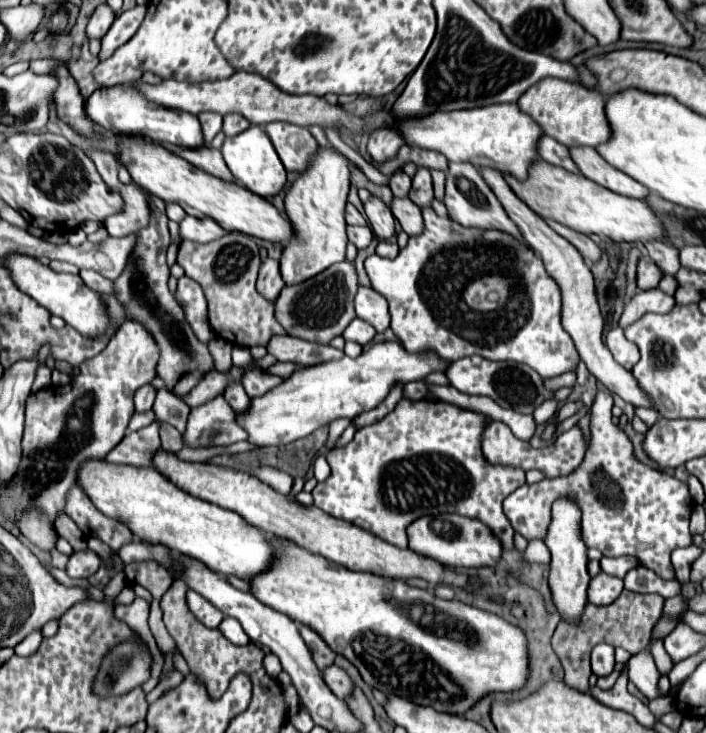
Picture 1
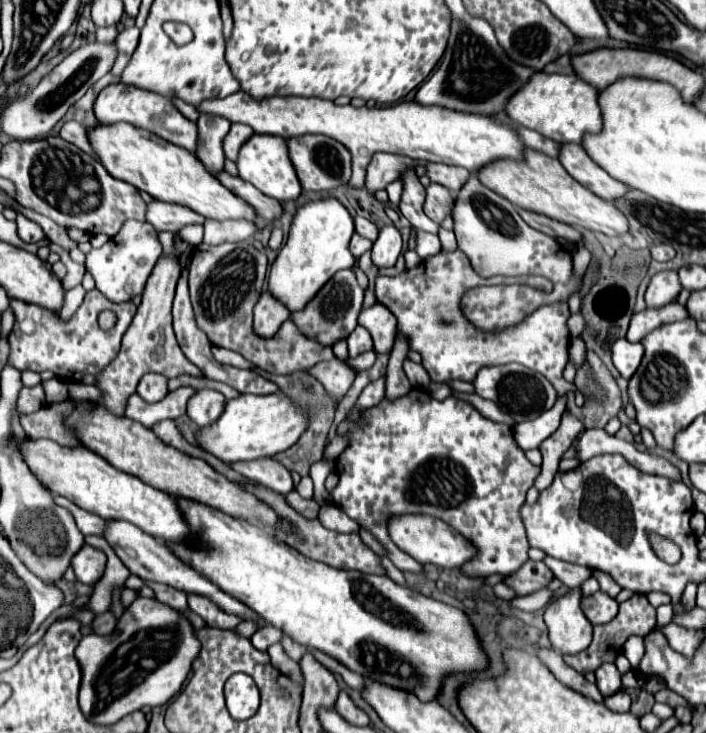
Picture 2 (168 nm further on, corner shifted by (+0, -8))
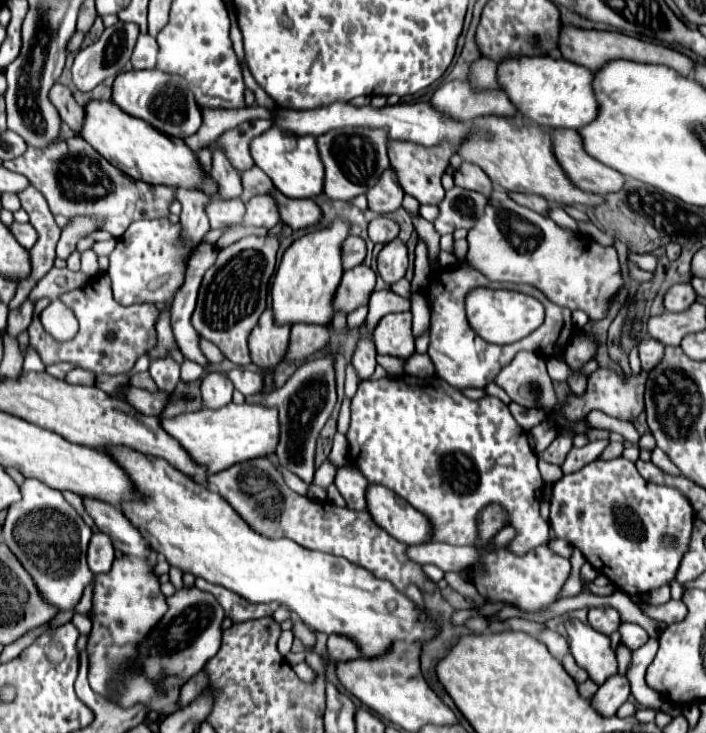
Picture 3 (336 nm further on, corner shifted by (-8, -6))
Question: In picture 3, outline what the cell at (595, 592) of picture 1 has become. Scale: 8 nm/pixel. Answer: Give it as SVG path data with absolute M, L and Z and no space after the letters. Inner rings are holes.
M610 607L590 609L588 611L588 625L604 635L612 635L620 625L620 615L616 609L610 609Z

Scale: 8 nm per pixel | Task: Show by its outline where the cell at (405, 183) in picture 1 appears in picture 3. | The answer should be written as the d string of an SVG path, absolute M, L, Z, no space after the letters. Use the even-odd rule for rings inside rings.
M392 139L388 145L388 155L390 155L392 171L396 173L402 189L408 195L418 199L422 205L436 205L444 199L446 191L442 187L442 175L446 167L450 165L450 157L456 155L456 149L448 141L438 143L434 147L424 147L424 145L402 141L402 139Z

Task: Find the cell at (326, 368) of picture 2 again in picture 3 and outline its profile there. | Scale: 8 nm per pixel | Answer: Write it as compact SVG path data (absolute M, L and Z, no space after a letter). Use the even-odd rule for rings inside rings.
M344 399L342 409L340 409L340 417L338 417L338 431L340 431L342 435L346 435L348 425L350 425L350 401Z

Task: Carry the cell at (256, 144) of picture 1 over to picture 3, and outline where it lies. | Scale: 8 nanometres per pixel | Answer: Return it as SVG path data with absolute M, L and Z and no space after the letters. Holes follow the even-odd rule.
M276 125L264 135L258 135L250 143L250 153L254 163L268 173L274 187L286 197L316 197L324 187L324 163L316 149L316 137L312 135L292 135L280 131Z

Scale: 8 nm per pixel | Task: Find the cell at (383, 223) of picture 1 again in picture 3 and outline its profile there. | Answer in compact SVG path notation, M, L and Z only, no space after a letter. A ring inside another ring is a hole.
M400 239L390 241L378 255L378 273L386 285L394 285L406 275L408 251Z

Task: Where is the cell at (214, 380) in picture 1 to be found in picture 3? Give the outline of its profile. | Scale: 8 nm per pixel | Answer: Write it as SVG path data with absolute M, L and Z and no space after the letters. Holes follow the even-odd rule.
M184 359L184 363L182 363L182 379L184 381L194 381L194 379L203 377L203 375L202 365L198 365L198 363L190 361L190 359Z

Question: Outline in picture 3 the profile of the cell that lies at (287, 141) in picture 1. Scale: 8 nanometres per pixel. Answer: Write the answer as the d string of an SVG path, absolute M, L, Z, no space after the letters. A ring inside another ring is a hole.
M344 127L334 129L318 137L318 151L326 167L324 193L330 199L352 201L354 197L366 193L376 185L380 175L390 167L388 153L388 129L368 129L368 127Z

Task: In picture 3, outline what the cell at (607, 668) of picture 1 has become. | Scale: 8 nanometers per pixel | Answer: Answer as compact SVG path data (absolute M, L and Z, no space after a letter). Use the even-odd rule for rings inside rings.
M612 675L606 679L604 685L594 693L592 707L606 717L612 717L622 703L626 703L630 697L630 683L622 675Z

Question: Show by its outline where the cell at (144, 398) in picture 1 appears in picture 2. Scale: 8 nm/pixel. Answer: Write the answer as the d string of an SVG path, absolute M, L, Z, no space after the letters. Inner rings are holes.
M148 373L140 379L138 383L138 391L136 391L146 403L156 403L160 399L166 397L168 389L166 389L166 377L160 377L156 373Z

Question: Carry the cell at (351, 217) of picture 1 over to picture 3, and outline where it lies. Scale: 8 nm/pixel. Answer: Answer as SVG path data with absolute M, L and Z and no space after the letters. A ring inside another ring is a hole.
M376 217L368 227L368 237L372 243L390 243L398 235L398 225L388 217Z

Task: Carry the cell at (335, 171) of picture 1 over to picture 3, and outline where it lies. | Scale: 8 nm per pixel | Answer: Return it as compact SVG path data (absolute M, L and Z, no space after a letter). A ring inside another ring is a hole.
M336 219L328 229L318 229L294 241L274 275L272 283L272 313L276 325L328 325L332 319L332 299L342 279L342 259L340 259L340 243L348 237L348 223Z

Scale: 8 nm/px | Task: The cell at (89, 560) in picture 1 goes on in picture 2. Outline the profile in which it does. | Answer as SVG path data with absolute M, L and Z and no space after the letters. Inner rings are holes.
M82 545L82 549L72 557L72 569L76 573L76 579L86 585L94 585L106 565L106 555L90 545Z

